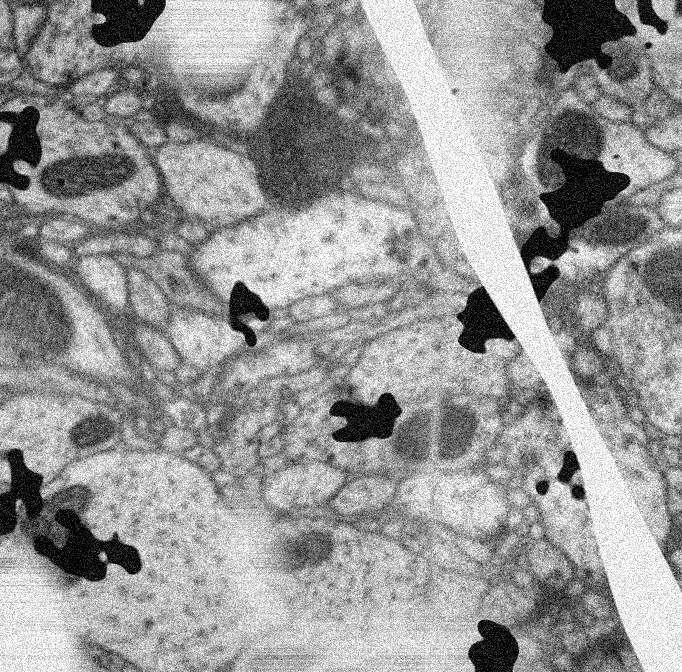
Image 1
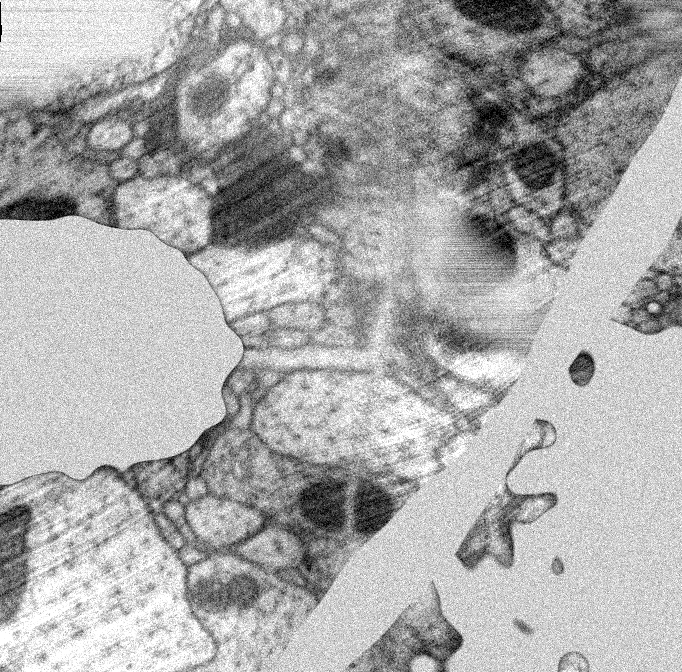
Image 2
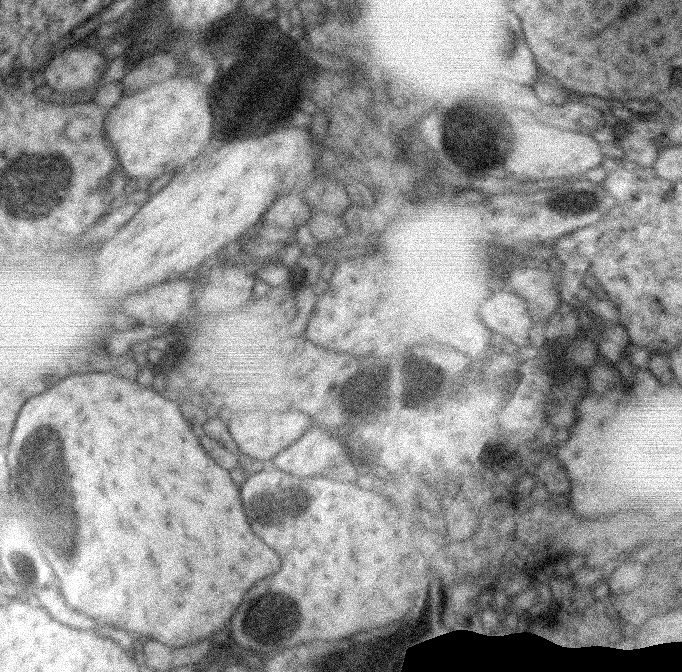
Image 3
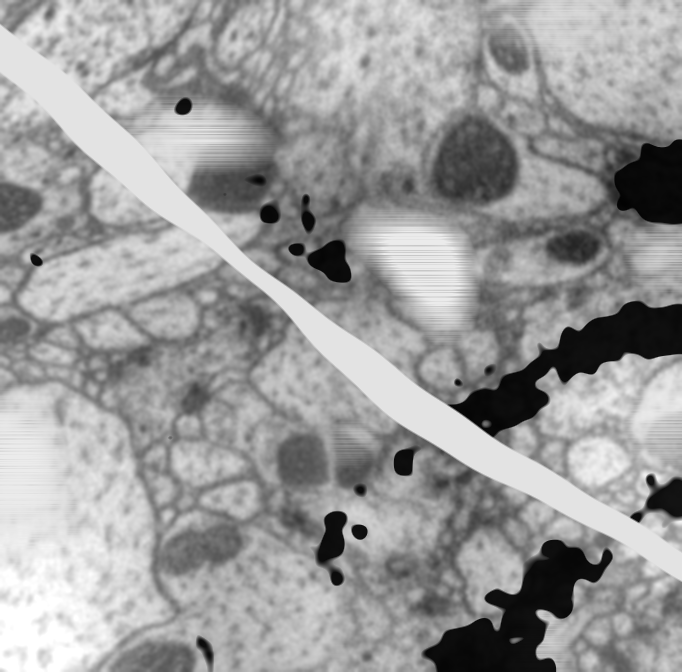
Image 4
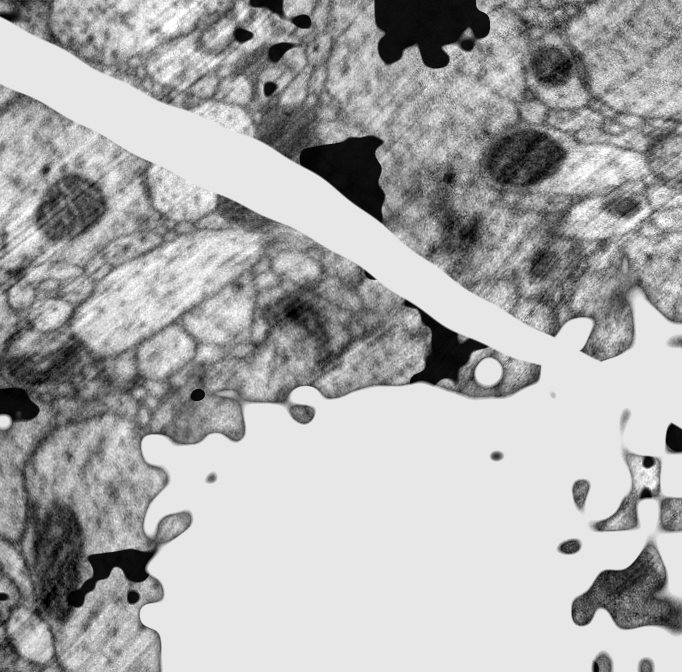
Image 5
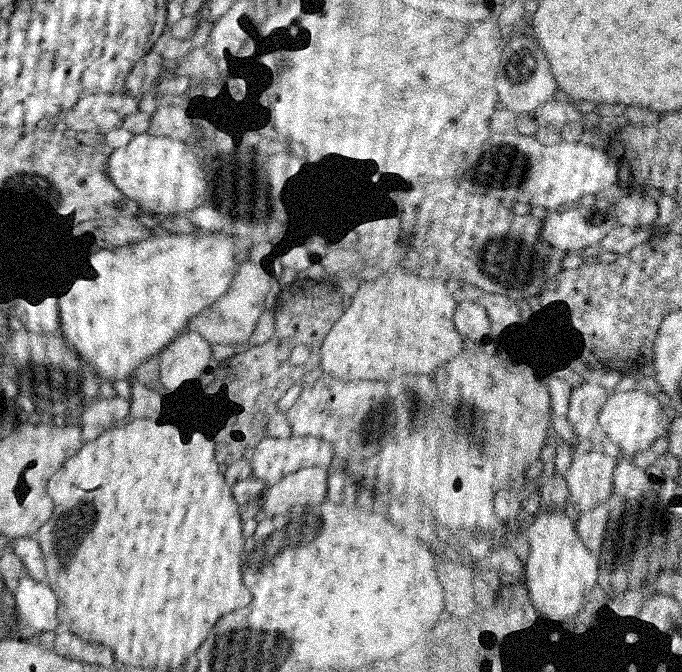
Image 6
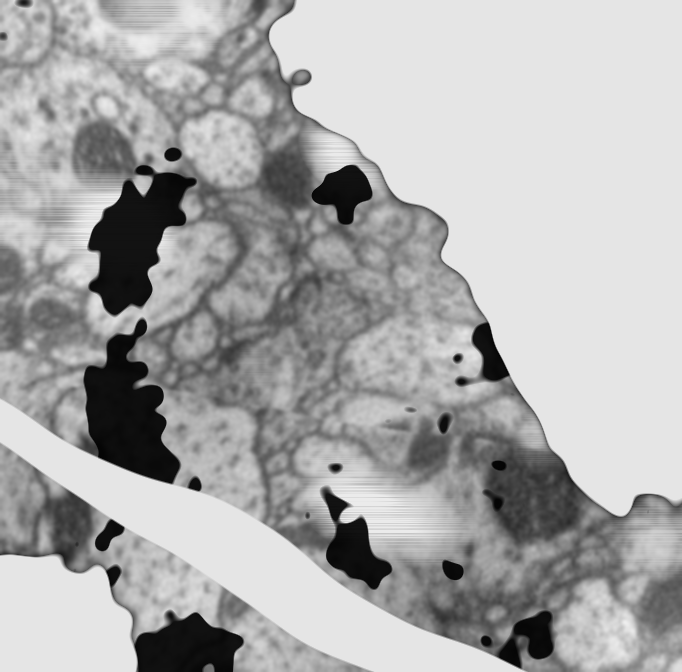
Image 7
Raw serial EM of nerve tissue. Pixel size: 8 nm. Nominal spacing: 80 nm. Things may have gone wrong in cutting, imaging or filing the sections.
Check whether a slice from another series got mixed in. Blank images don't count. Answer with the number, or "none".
none

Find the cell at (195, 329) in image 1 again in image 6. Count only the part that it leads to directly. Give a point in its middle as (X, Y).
(181, 366)

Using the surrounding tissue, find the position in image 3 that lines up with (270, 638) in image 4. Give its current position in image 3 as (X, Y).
(359, 585)

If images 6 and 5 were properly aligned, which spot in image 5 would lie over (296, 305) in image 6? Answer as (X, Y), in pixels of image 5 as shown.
(286, 318)

